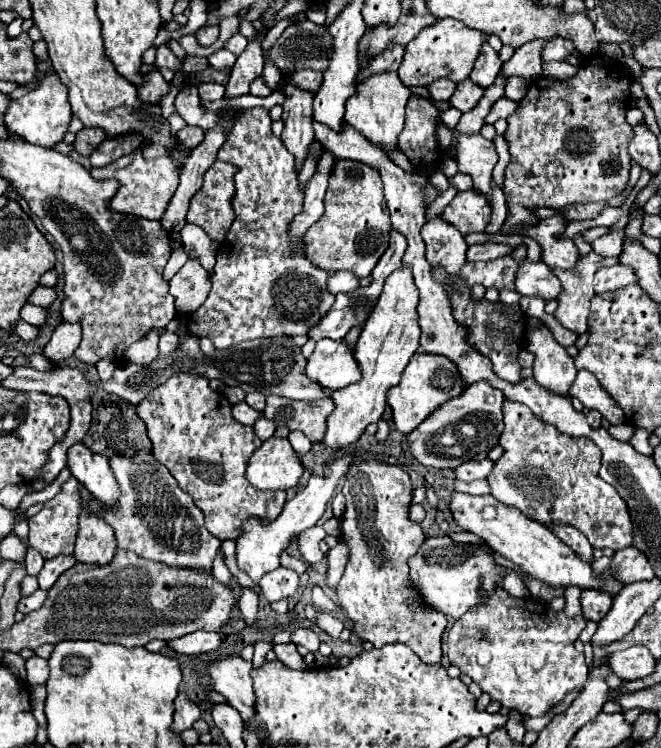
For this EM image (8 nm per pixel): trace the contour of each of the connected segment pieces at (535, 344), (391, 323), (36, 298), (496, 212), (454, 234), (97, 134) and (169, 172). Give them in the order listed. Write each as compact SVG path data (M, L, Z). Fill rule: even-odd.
M547 326L529 330L525 336L525 348L535 354L533 378L541 388L551 394L569 396L569 388L575 382L577 368L567 350L555 342Z
M401 266L391 272L385 280L383 292L379 296L379 304L375 312L367 318L363 332L355 344L355 356L361 366L363 378L355 384L349 384L343 390L337 390L333 396L335 410L327 418L327 432L321 440L325 448L345 450L353 448L353 444L361 438L365 428L371 422L377 422L385 410L385 392L399 384L403 370L407 368L411 356L419 350L419 324L417 324L417 300L419 292L413 282L413 274L409 266Z
M39 286L39 288L35 288L35 290L29 294L27 302L29 302L29 304L35 304L35 306L41 306L41 308L47 308L47 306L53 302L53 298L55 298L55 290L53 290L53 288Z
M495 180L491 182L491 210L493 210L493 214L491 214L491 222L489 222L487 230L485 230L487 234L495 234L495 232L499 232L503 220L507 218L505 196L503 196L503 190L499 188L499 184L497 184Z
M441 216L427 220L421 228L421 236L427 246L429 264L443 264L443 268L449 268L449 274L455 274L465 264L467 244L463 234Z
M83 128L75 134L75 150L83 156L89 156L93 152L95 146L99 146L103 142L103 138L107 138L107 134L101 128Z
M141 144L131 154L115 160L107 166L91 168L91 176L101 178L101 180L105 180L105 178L117 178L119 180L119 192L117 192L117 196L111 198L111 210L113 212L143 216L149 220L159 220L165 214L169 200L173 198L175 188L179 184L181 162L171 154L165 154L165 156L153 158L153 160L145 160L143 150L145 150L145 146Z

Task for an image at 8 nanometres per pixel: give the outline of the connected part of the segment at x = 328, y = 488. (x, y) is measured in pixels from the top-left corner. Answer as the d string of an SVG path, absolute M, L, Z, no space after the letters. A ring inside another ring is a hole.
M345 456L345 458L339 458L331 464L331 474L329 476L311 476L309 480L309 486L301 492L297 492L291 500L285 502L281 514L275 518L275 520L261 520L257 516L251 516L247 518L243 524L241 524L241 534L235 538L235 558L237 558L237 566L249 574L249 578L257 584L261 580L263 574L279 568L279 558L281 554L289 548L291 540L301 534L303 530L311 528L317 524L317 520L323 516L323 510L325 510L325 504L327 500L333 496L333 490L339 482L339 478L345 474L347 466L349 466L351 458Z

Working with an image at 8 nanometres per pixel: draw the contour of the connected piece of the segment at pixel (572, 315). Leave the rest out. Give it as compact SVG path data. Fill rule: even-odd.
M595 252L579 258L581 272L555 272L563 284L563 296L559 296L559 308L555 318L569 330L583 334L583 328L588 328L592 291L592 280L595 272L603 266L619 264L619 258L603 258Z

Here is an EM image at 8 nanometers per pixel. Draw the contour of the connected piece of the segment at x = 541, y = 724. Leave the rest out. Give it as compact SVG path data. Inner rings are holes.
M543 716L543 718L525 718L525 720L523 720L523 726L525 726L525 730L541 732L549 722L551 722L549 716Z

